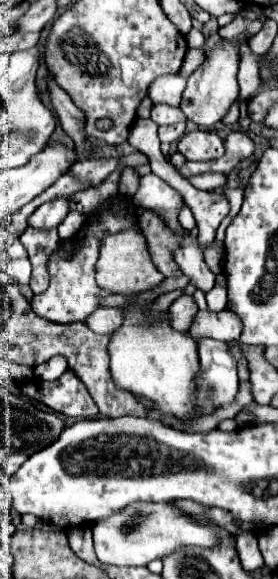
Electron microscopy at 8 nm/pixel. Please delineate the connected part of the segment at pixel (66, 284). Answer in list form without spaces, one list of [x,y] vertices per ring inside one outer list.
[[[104,213],[92,221],[86,221],[84,227],[78,231],[78,235],[70,241],[62,241],[60,247],[56,249],[56,253],[50,257],[48,261],[48,271],[50,271],[50,287],[42,293],[42,295],[36,295],[32,299],[32,309],[48,319],[48,321],[54,321],[54,323],[74,323],[74,321],[86,321],[86,317],[98,309],[98,303],[102,297],[110,295],[108,291],[100,289],[96,285],[96,271],[94,271],[94,265],[96,265],[96,259],[98,259],[98,247],[100,247],[100,237],[104,233],[118,233],[126,227],[130,227],[132,221],[130,219],[124,219],[120,215],[114,215],[114,213]]]

